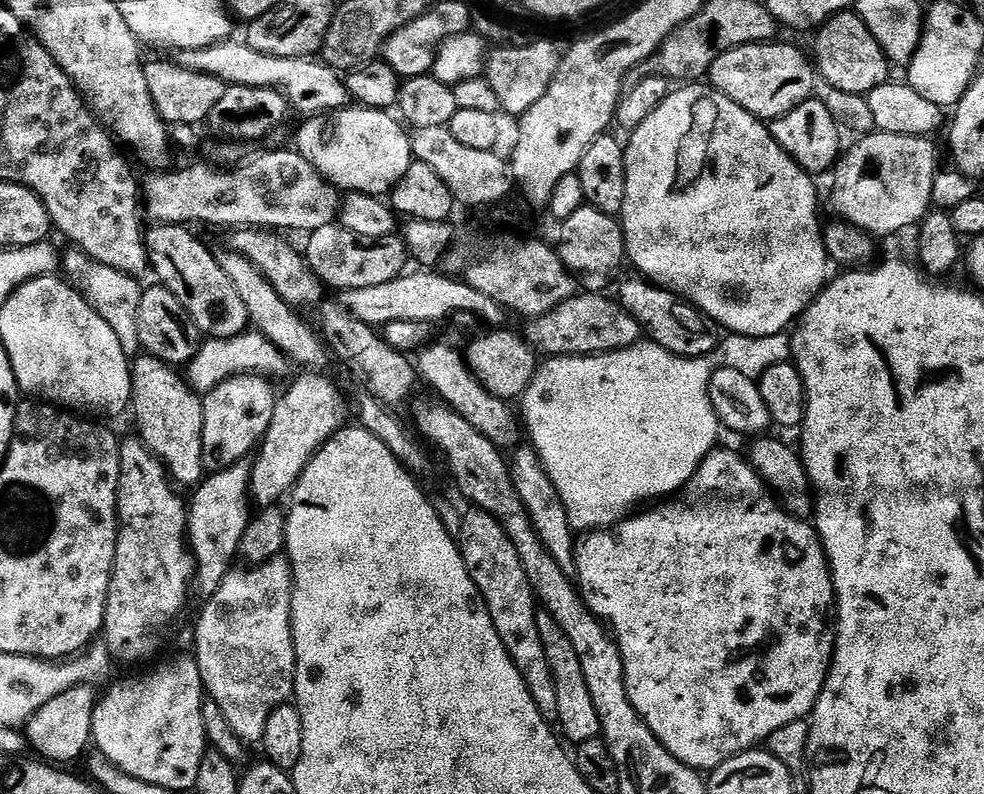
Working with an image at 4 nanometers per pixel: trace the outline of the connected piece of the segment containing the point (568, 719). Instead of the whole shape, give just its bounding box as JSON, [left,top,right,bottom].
[536,611,600,746]

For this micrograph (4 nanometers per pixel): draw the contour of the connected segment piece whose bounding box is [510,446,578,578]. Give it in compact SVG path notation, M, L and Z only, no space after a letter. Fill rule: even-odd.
M520 446L511 453L511 456L510 471L514 482L514 490L518 490L518 498L522 498L522 506L526 506L526 514L530 518L542 546L550 554L550 558L554 558L554 562L562 570L562 574L571 578L575 577L575 551L578 544L574 539L570 518L566 514L566 508L562 506L562 500L558 498L557 491L554 490L554 486L544 470L535 448ZM572 539L574 540L572 541Z

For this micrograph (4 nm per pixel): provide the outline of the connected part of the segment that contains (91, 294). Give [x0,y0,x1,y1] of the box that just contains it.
[62,250,144,358]

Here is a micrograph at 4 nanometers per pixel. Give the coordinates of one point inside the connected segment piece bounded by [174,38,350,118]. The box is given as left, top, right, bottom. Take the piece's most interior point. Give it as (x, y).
(309, 85)

